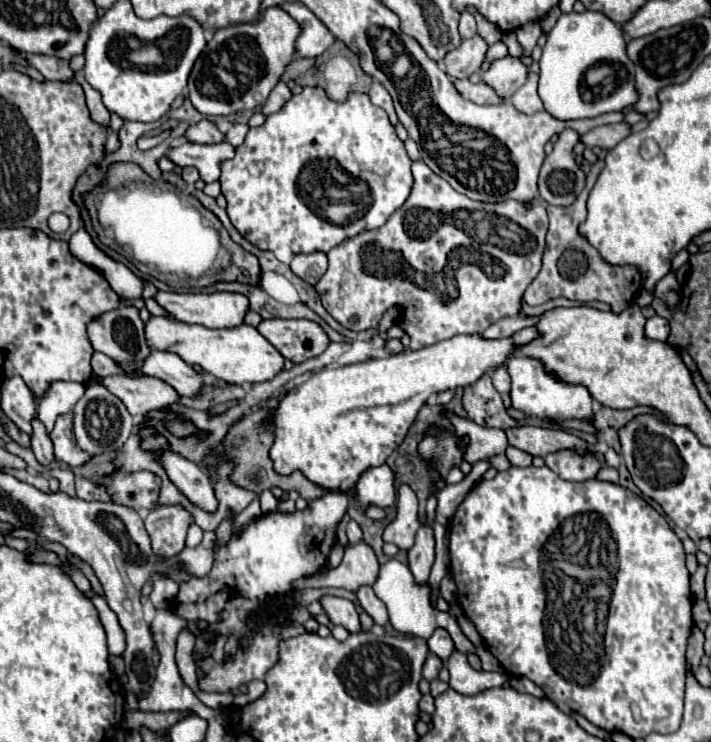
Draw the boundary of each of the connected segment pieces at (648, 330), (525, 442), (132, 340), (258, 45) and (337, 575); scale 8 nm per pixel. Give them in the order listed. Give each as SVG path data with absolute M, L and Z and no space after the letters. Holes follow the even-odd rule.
M654 316L654 318L646 320L644 334L646 334L648 340L660 340L660 342L664 342L668 338L668 334L670 334L670 324L662 316Z
M512 426L506 428L506 438L508 444L514 448L520 448L532 456L546 456L554 450L562 450L562 448L574 448L580 454L584 454L586 450L590 450L590 446L564 432L558 428L542 428L542 426Z
M122 306L122 308L104 312L98 318L94 318L88 324L88 338L90 338L94 350L110 356L126 374L134 372L134 370L130 370L130 362L142 362L142 358L146 358L146 354L150 354L150 348L146 346L146 338L142 338L142 320L138 316L138 310L132 306L130 308ZM122 362L126 362L126 366L122 366Z
M270 8L256 22L232 24L216 30L188 78L188 98L206 116L226 116L262 106L294 56L298 22L284 10Z
M358 542L358 544L350 544L344 550L344 558L338 568L330 570L326 576L312 578L308 582L312 582L314 588L338 586L346 590L356 590L358 586L374 584L378 570L380 564L376 560L374 550L366 542Z

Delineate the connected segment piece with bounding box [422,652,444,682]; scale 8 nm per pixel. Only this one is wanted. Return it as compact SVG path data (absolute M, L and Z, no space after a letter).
M428 654L428 658L426 658L426 662L424 662L424 672L422 672L422 676L430 682L430 680L434 680L434 678L438 678L438 672L440 672L440 668L444 666L444 662L436 656L436 654Z

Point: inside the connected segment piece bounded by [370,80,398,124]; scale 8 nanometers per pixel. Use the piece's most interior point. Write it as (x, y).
(379, 95)

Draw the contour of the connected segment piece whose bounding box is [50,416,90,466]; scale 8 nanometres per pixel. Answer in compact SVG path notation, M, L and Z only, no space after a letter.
M60 416L54 424L54 430L50 432L50 440L54 444L54 456L66 462L68 466L80 466L90 460L90 454L82 452L76 444L74 430L72 430L72 418Z

